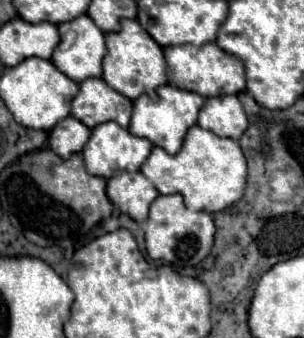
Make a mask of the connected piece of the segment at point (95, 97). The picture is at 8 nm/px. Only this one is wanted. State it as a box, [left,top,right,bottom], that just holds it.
[72,77,132,129]

